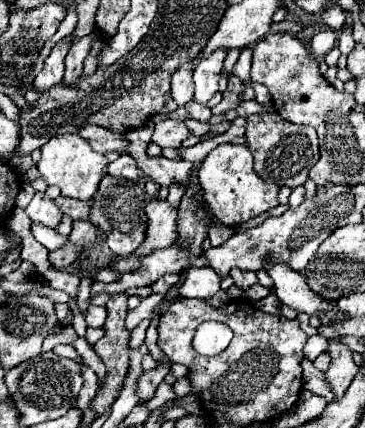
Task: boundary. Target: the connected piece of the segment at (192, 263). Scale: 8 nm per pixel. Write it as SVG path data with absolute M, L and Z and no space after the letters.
M171 245L165 251L157 251L153 255L147 255L145 261L141 261L141 267L137 271L131 271L129 275L123 275L121 281L115 281L115 283L94 282L90 300L102 292L125 293L129 287L151 285L165 273L181 273L187 267L203 267L203 265L209 265L209 263L205 263L205 259L201 259L201 255L195 257L191 253L183 253Z

